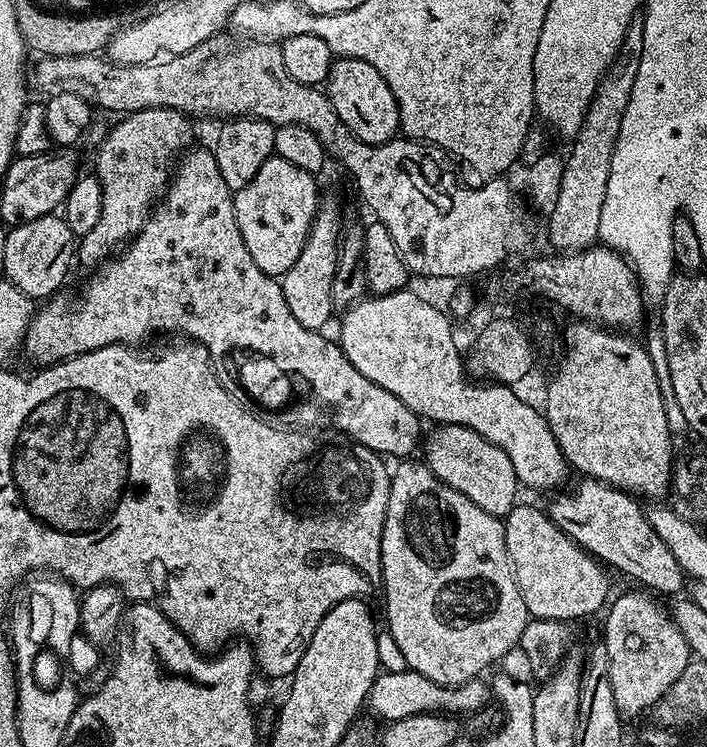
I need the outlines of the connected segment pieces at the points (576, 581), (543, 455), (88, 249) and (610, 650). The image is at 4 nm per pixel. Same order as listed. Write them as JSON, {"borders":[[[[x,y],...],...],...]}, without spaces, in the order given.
{"borders":[[[[517,502],[503,521],[512,572],[531,619],[573,622],[594,615],[609,603],[605,565],[574,543],[543,507]]],[[[401,290],[385,296],[372,294],[360,299],[343,313],[344,321],[340,324],[338,343],[346,358],[350,358],[354,370],[358,370],[358,374],[366,374],[366,378],[382,386],[382,390],[390,390],[394,398],[401,400],[414,415],[425,421],[432,420],[430,422],[433,425],[457,424],[469,427],[494,446],[498,446],[510,458],[514,474],[525,489],[528,487],[536,492],[549,491],[548,493],[559,489],[565,483],[563,480],[567,478],[568,472],[570,473],[570,465],[562,454],[543,411],[537,405],[535,408],[534,405],[527,404],[516,393],[515,387],[495,382],[473,382],[466,371],[462,348],[460,352],[455,338],[452,337],[453,321],[449,313],[439,312],[430,301],[423,300],[418,293],[412,291]]],[[[147,108],[121,115],[117,120],[120,121],[109,130],[96,152],[94,174],[102,186],[102,214],[94,225],[94,230],[90,230],[90,234],[79,237],[78,240],[78,260],[79,263],[81,260],[88,270],[103,264],[140,233],[142,226],[148,221],[148,215],[152,213],[154,205],[163,197],[170,183],[170,165],[174,158],[179,157],[193,143],[192,124],[188,121],[191,119],[176,108]]],[[[644,590],[624,592],[607,605],[602,647],[608,655],[610,690],[614,690],[614,706],[625,721],[655,709],[657,702],[674,686],[678,674],[690,662],[688,643],[678,630],[676,621],[660,609],[655,595]]]]}

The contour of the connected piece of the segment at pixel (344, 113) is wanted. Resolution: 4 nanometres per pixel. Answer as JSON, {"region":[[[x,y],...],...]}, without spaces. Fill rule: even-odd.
{"region":[[[342,56],[333,59],[332,69],[326,81],[328,101],[334,106],[338,118],[362,142],[367,144],[385,144],[400,132],[400,111],[398,102],[386,86],[386,78],[370,66],[353,56]]]}

